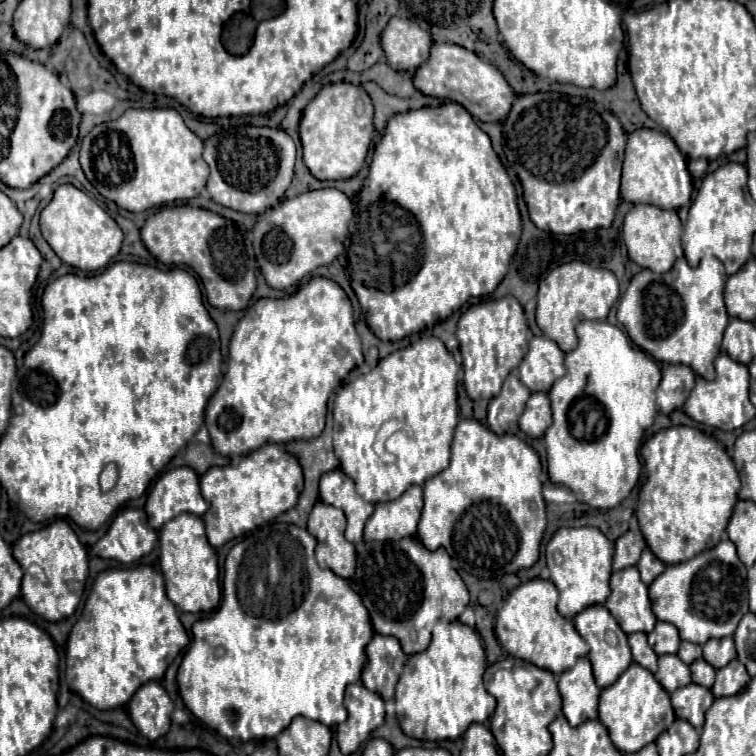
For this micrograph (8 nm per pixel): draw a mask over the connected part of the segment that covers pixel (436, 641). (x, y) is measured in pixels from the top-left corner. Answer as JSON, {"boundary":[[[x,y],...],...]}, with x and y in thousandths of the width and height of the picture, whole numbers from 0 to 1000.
{"boundary":[[[578,823],[573,847],[562,862],[538,870],[536,886],[522,913],[522,939],[530,966],[552,979],[602,979],[620,958],[639,958],[649,950],[655,926],[642,915],[642,860],[634,839],[602,823]]]}

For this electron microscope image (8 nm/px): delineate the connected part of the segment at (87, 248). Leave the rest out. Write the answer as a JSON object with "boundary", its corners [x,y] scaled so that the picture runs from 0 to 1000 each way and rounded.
{"boundary":[[[81,243],[70,265],[54,280],[54,310],[70,333],[91,352],[107,360],[136,357],[160,331],[163,307],[147,286],[142,286],[112,254],[94,243]]]}

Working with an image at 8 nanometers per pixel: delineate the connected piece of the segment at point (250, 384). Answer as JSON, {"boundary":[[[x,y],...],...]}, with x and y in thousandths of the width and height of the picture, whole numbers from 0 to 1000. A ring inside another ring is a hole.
{"boundary":[[[419,365],[380,394],[340,397],[324,410],[308,437],[300,487],[290,516],[271,542],[271,561],[284,595],[295,603],[329,601],[353,585],[380,587],[422,577],[430,563],[435,524],[476,481],[480,481],[480,463],[470,437],[467,405],[446,373]]]}

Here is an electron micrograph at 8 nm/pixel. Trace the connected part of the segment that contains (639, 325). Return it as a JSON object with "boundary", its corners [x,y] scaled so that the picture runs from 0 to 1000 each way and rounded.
{"boundary":[[[933,339],[922,354],[914,354],[901,341],[880,362],[848,357],[835,368],[832,381],[821,392],[816,423],[827,431],[837,455],[866,476],[914,484],[927,500],[943,503],[943,476],[951,468],[954,447],[964,429],[956,402],[959,370],[959,354],[946,339]]]}

